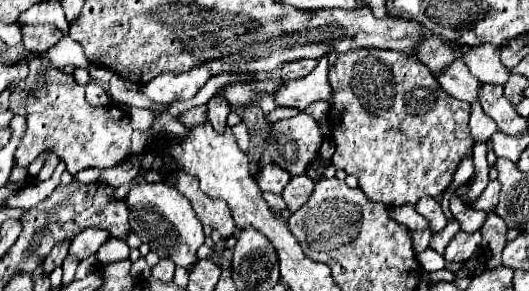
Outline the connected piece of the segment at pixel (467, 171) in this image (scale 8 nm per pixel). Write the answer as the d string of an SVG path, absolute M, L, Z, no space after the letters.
M357 49L337 55L335 63L329 67L329 83L333 87L329 123L335 141L331 163L349 175L355 175L359 189L369 201L385 205L417 203L421 197L439 197L444 191L440 206L451 221L449 200L456 194L458 186L474 173L473 158L469 156L473 155L475 145L467 125L469 103L441 91L441 85L429 67L419 63L413 55L391 49Z

